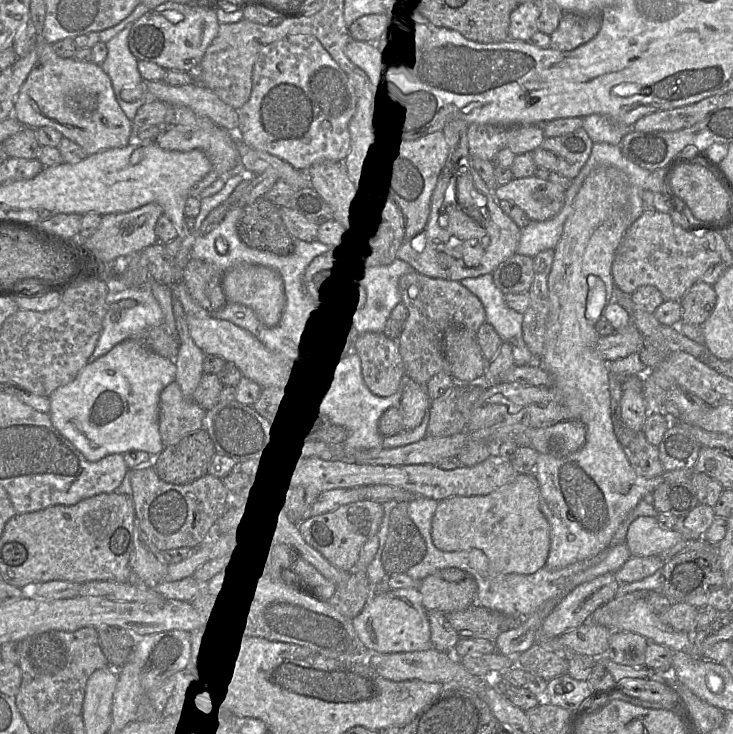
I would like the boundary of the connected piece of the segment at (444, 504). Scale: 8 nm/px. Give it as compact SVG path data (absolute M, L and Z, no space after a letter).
M518 474L511 482L488 494L440 500L433 516L431 536L434 546L441 551L482 550L497 573L536 572L546 566L550 549L550 526L540 509L540 486L536 476Z

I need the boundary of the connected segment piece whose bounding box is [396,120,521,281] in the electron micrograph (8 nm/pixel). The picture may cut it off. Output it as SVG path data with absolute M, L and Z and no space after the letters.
M452 120L442 129L448 145L448 157L431 197L430 213L424 230L399 246L396 258L410 264L416 272L432 278L460 281L463 278L492 274L500 263L516 254L521 228L499 207L499 200L471 165L468 147L468 124Z

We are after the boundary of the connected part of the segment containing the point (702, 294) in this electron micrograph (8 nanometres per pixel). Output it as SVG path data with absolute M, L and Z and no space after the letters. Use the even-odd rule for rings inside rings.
M705 282L694 283L680 300L682 321L702 325L712 313L716 304L713 285Z

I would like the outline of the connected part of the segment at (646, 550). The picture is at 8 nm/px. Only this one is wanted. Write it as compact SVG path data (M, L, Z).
M640 516L629 525L625 542L632 556L649 557L665 554L681 540L681 533L662 527L656 517Z

